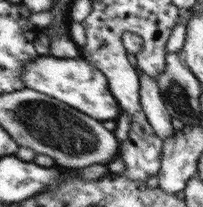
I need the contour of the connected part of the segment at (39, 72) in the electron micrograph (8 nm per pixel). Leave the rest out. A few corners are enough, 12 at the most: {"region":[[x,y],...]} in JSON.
{"region":[[39,55],[27,88],[95,120],[123,111],[108,77],[81,57]]}

